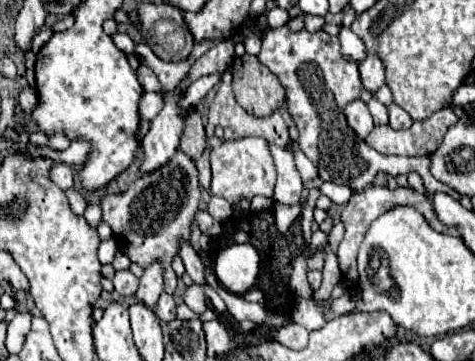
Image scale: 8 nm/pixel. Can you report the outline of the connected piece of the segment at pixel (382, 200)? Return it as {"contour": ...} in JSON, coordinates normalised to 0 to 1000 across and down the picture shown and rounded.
{"contour":[[[777,512],[773,524],[764,529],[752,529],[743,535],[743,546],[735,551],[735,562],[726,568],[726,579],[718,584],[718,612],[726,612],[726,657],[714,679],[714,695],[709,695],[709,712],[714,712],[714,740],[722,751],[726,767],[739,767],[739,773],[752,773],[752,690],[773,645],[773,629],[781,623],[781,612],[789,601],[798,601],[802,590],[811,590],[815,579],[832,573],[832,568],[869,568],[878,584],[886,584],[895,596],[895,607],[903,612],[903,623],[924,640],[924,645],[941,645],[941,651],[966,651],[966,640],[958,629],[941,629],[933,623],[920,601],[916,601],[916,579],[907,579],[907,551],[865,518],[832,518],[832,524],[819,524],[811,512]]]}

